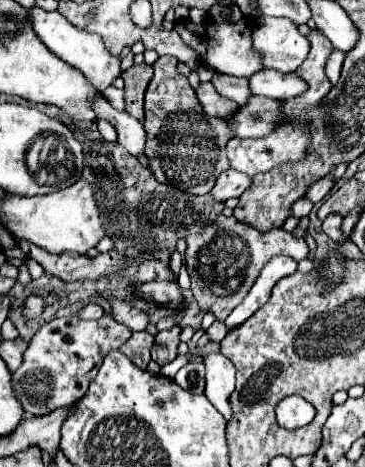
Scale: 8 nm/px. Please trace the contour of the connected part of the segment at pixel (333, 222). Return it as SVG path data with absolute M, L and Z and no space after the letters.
M329 215L323 221L323 231L335 241L335 243L347 243L349 237L341 231L341 215Z

